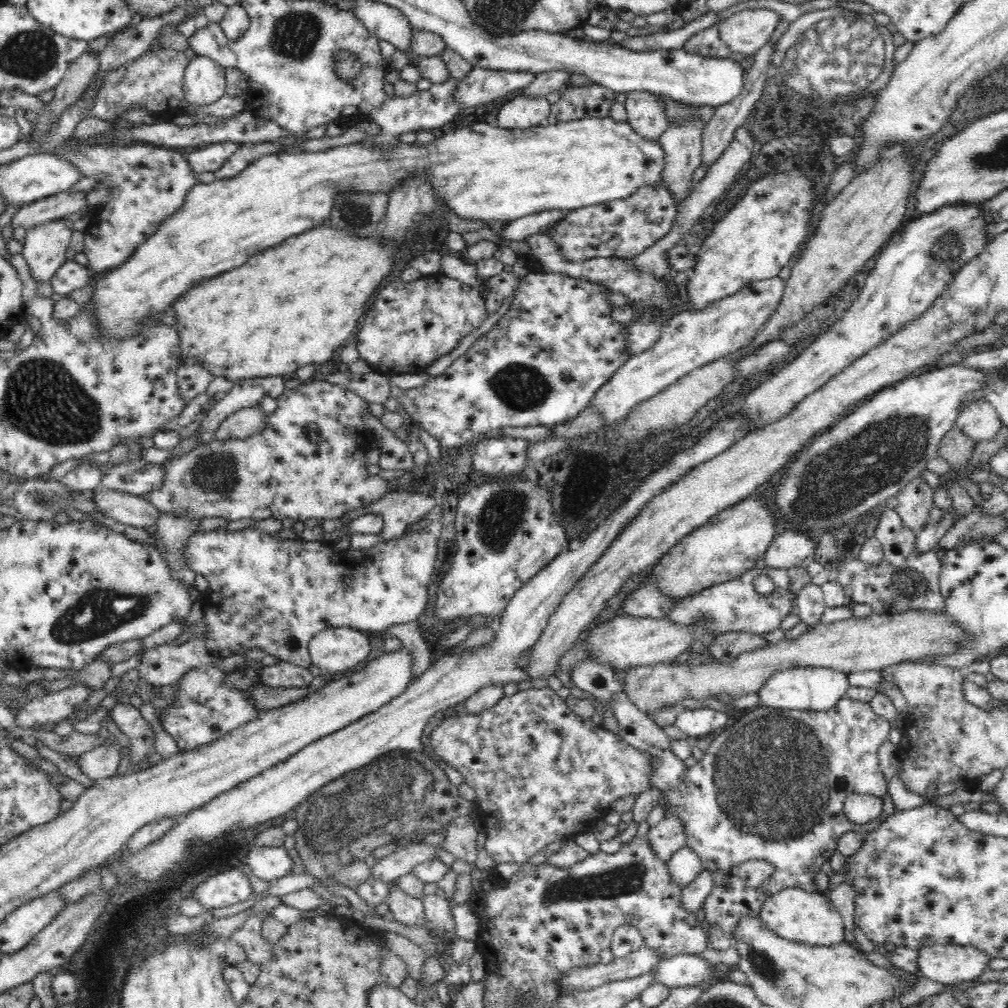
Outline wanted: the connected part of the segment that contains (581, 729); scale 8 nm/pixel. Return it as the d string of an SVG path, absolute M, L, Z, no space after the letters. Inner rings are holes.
M530 688L518 691L512 696L502 697L494 706L485 709L480 714L464 714L460 711L450 718L446 718L434 728L430 736L430 745L435 748L435 754L444 760L450 766L458 769L458 772L464 776L464 782L471 786L476 793L474 804L478 809L478 815L484 824L487 838L485 840L485 849L487 853L496 861L498 865L502 863L526 863L538 852L542 852L550 842L564 841L568 838L575 839L577 835L584 832L591 832L598 820L602 819L606 813L610 812L610 805L616 802L618 798L624 798L629 794L639 795L644 790L652 788L652 755L640 751L640 749L628 745L624 739L612 732L608 732L597 726L590 719L584 719L574 714L568 707L566 701L562 699L556 691L548 688Z

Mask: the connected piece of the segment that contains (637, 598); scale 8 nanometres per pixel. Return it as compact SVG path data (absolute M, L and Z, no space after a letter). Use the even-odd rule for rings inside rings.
M650 578L640 590L632 592L624 602L624 612L638 618L665 618L673 610L679 599L664 597Z

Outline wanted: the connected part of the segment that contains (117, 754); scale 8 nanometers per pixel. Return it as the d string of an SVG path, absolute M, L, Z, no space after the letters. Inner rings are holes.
M112 736L107 745L97 746L93 750L81 754L77 764L87 777L97 782L116 774L120 758L122 758L120 744Z

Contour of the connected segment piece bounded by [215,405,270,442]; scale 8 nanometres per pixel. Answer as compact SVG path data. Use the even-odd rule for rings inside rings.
M258 405L238 409L220 424L217 428L215 438L222 442L230 439L248 438L267 425L269 416L260 411Z

